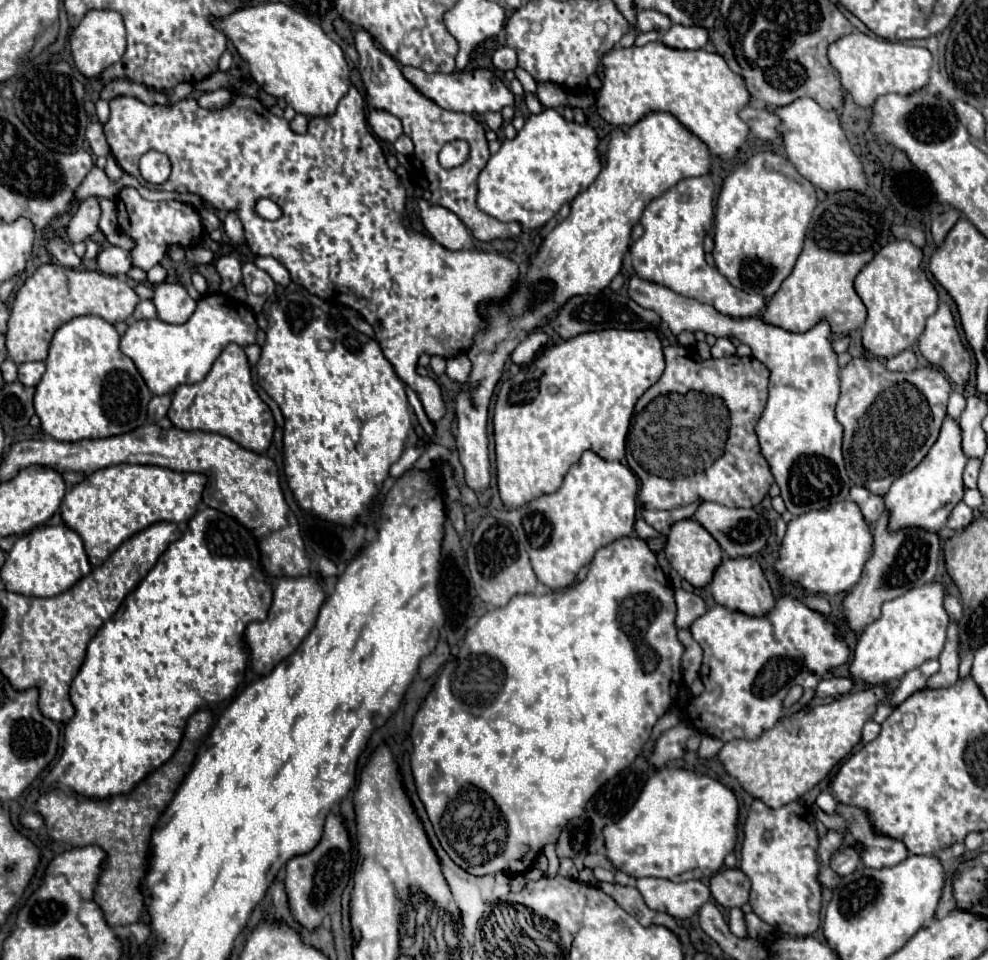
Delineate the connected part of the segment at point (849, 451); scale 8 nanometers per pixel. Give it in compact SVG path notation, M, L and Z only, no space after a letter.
M857 357L841 369L841 397L835 417L843 425L843 459L847 475L857 487L885 495L891 483L917 467L939 437L951 393L949 381L933 367L893 373L879 359Z

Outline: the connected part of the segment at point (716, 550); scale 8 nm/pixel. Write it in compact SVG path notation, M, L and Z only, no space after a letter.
M685 519L685 521L677 521L669 533L667 533L667 547L665 547L665 555L671 561L671 567L685 579L689 581L693 587L703 589L711 583L715 569L721 565L723 561L723 551L719 547L719 543L713 539L713 535L709 535L695 519Z

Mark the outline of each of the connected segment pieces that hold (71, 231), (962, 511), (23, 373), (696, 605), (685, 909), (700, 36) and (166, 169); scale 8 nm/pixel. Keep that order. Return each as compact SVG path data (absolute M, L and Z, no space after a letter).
M95 197L81 201L75 215L71 217L71 221L65 227L67 239L71 243L79 243L79 241L89 239L93 233L99 231L99 227L97 227L99 217L101 217L101 209L99 209L99 203Z
M959 503L953 511L951 511L951 515L949 515L949 521L947 521L947 527L949 529L955 529L955 531L961 531L961 529L965 529L969 523L971 523L971 509L965 505L965 503Z
M21 363L19 381L23 385L37 385L45 373L45 363Z
M675 589L675 603L677 603L675 625L679 629L689 629L691 623L707 611L703 599L695 593L685 591L685 589Z
M645 877L637 881L637 889L643 895L647 907L669 913L677 919L693 917L703 903L711 899L709 887L703 881L673 883L669 879Z
M673 25L663 33L661 43L671 49L701 49L707 43L707 31L703 27Z
M149 151L141 157L139 169L141 169L141 177L145 181L165 183L171 173L171 163L169 163L167 155L161 155L159 151Z

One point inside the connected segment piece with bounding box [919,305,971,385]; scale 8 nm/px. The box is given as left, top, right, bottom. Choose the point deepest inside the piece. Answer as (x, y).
(940, 344)

